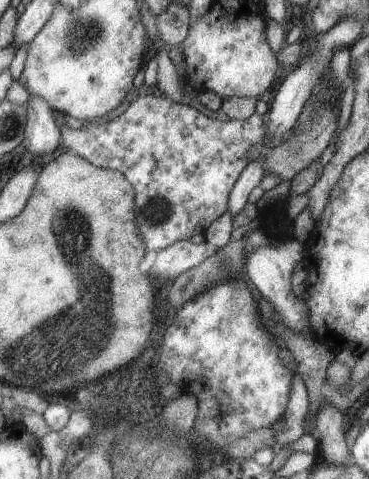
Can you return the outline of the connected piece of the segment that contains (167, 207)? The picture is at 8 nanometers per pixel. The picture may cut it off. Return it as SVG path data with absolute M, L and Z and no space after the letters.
M148 91L145 95L139 94L121 115L107 123L89 125L85 129L74 129L62 124L60 130L61 151L83 156L97 167L120 171L133 185L137 193L135 205L138 230L148 253L162 250L175 242L189 240L195 234L205 233L205 229L227 211L231 190L251 161L246 156L247 150L252 145L266 141L267 123L265 117L257 112L246 120L216 121L201 108Z

